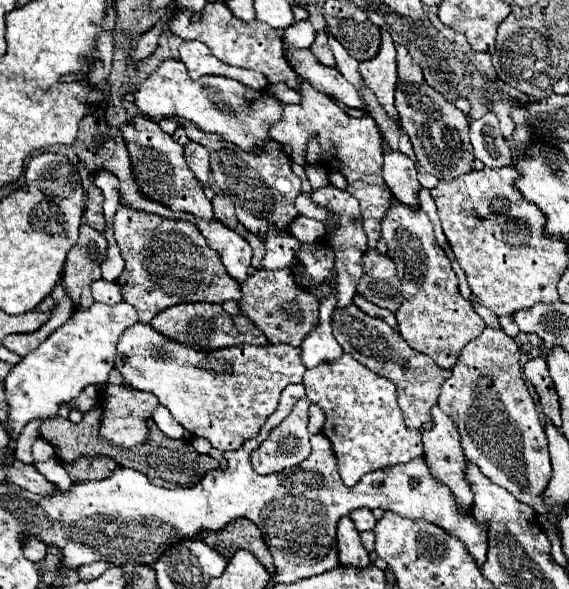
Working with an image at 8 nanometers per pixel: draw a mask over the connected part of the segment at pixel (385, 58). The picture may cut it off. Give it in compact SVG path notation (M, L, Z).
M382 30L382 44L374 58L360 62L360 74L368 88L376 94L378 102L384 106L388 116L398 122L398 112L394 108L394 88L396 88L396 48L392 36Z

